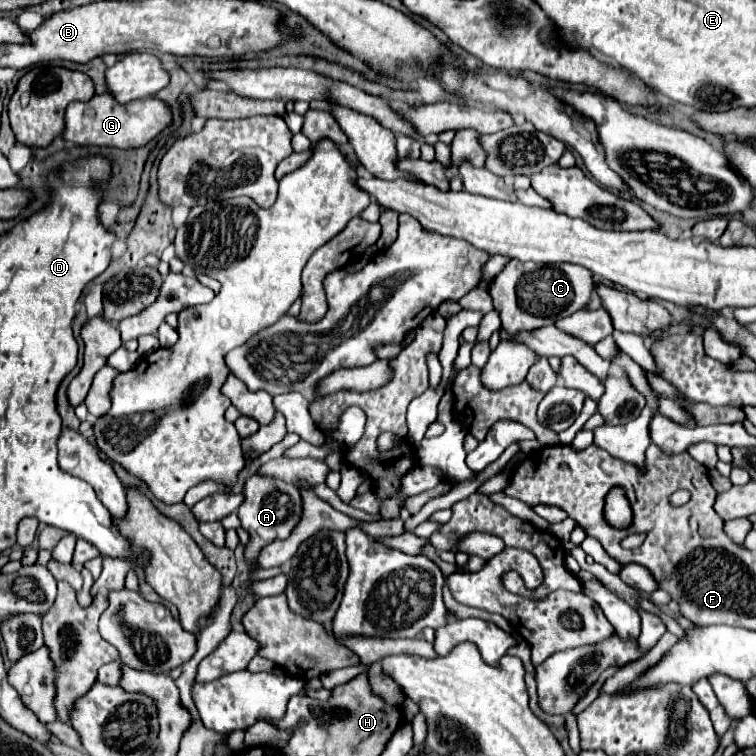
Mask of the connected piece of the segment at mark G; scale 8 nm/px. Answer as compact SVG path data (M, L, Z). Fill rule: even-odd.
M105 92L99 96L93 96L89 102L71 102L67 106L65 114L65 132L63 138L81 146L109 146L109 148L141 148L147 142L151 142L157 134L161 134L165 128L173 124L173 112L171 108L155 98L143 98L143 100L133 100L129 104L119 104L113 100L113 94Z

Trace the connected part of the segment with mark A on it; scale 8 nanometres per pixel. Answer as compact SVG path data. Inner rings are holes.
M257 472L245 480L241 492L243 492L245 500L239 506L237 514L239 514L241 528L245 528L251 536L249 544L245 546L245 562L249 566L249 572L255 572L255 570L259 570L257 568L259 552L273 540L287 538L289 532L293 530L293 524L297 524L297 520L301 518L301 494L295 484L287 484L279 478L257 474Z

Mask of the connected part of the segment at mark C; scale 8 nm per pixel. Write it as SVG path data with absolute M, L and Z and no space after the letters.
M511 260L501 274L491 282L489 294L495 310L501 312L503 330L515 336L519 330L535 330L553 324L559 316L569 316L583 310L597 290L593 272L577 264L537 264Z

